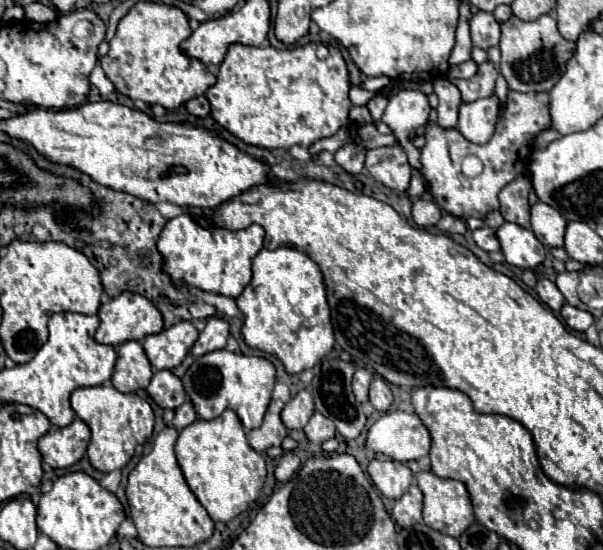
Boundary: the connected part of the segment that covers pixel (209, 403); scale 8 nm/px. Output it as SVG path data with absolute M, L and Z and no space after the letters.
M221 349L195 359L181 381L199 419L215 419L229 407L237 413L245 429L255 429L261 425L265 409L271 401L271 391L275 385L275 367L263 357L247 357Z

